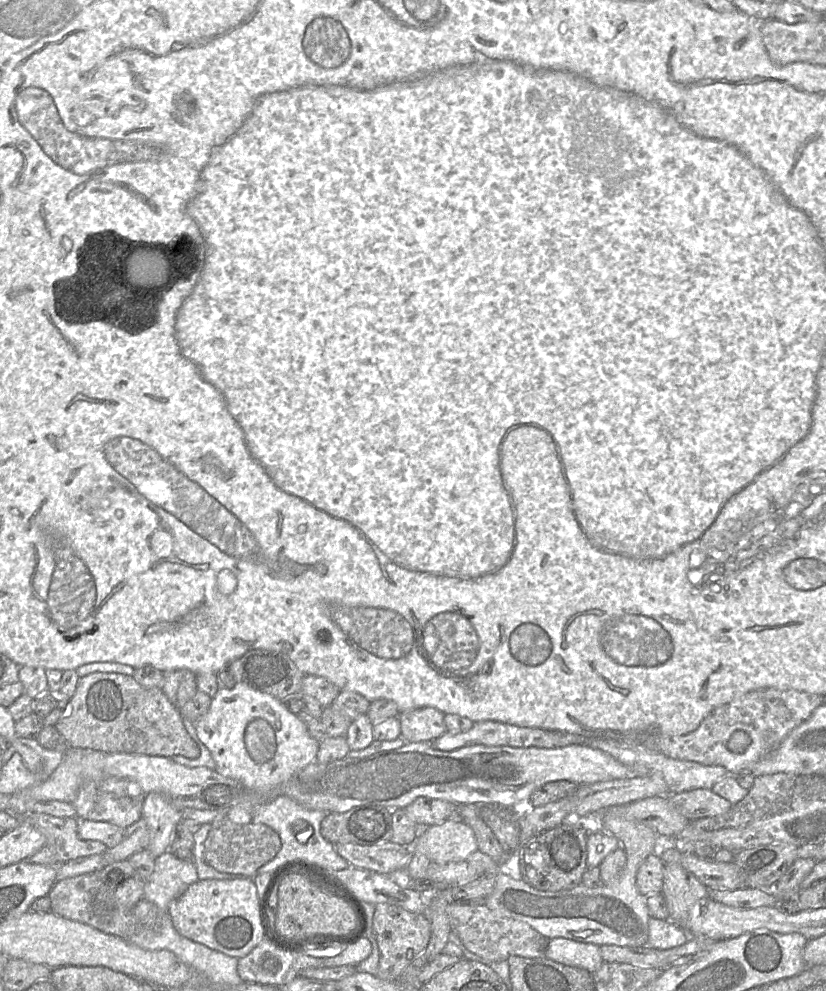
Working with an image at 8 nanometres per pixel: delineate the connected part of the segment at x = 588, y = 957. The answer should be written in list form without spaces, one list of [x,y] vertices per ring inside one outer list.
[[[563,937],[549,940],[545,957],[561,964],[585,969],[590,973],[597,971],[605,962],[601,957],[599,945]]]

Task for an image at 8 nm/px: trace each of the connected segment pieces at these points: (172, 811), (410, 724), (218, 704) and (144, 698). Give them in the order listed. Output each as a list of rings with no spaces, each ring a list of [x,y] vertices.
[[[158,793],[145,796],[142,817],[149,831],[149,850],[155,858],[169,850],[172,836],[183,813],[172,806],[167,798]]]
[[[421,707],[399,713],[401,737],[407,742],[431,741],[447,731],[444,713],[434,707]]]
[[[237,682],[232,688],[220,688],[212,698],[208,712],[194,726],[197,736],[208,748],[222,776],[235,779],[250,791],[250,800],[243,800],[227,811],[228,818],[236,824],[249,824],[253,811],[261,804],[280,795],[280,787],[293,775],[316,760],[320,742],[313,738],[300,718],[292,713],[282,700],[251,687],[246,682]]]
[[[93,672],[81,677],[70,700],[68,714],[55,727],[69,748],[169,758],[176,755],[197,758],[200,755],[198,745],[184,726],[181,711],[163,690],[144,688],[132,675]]]

